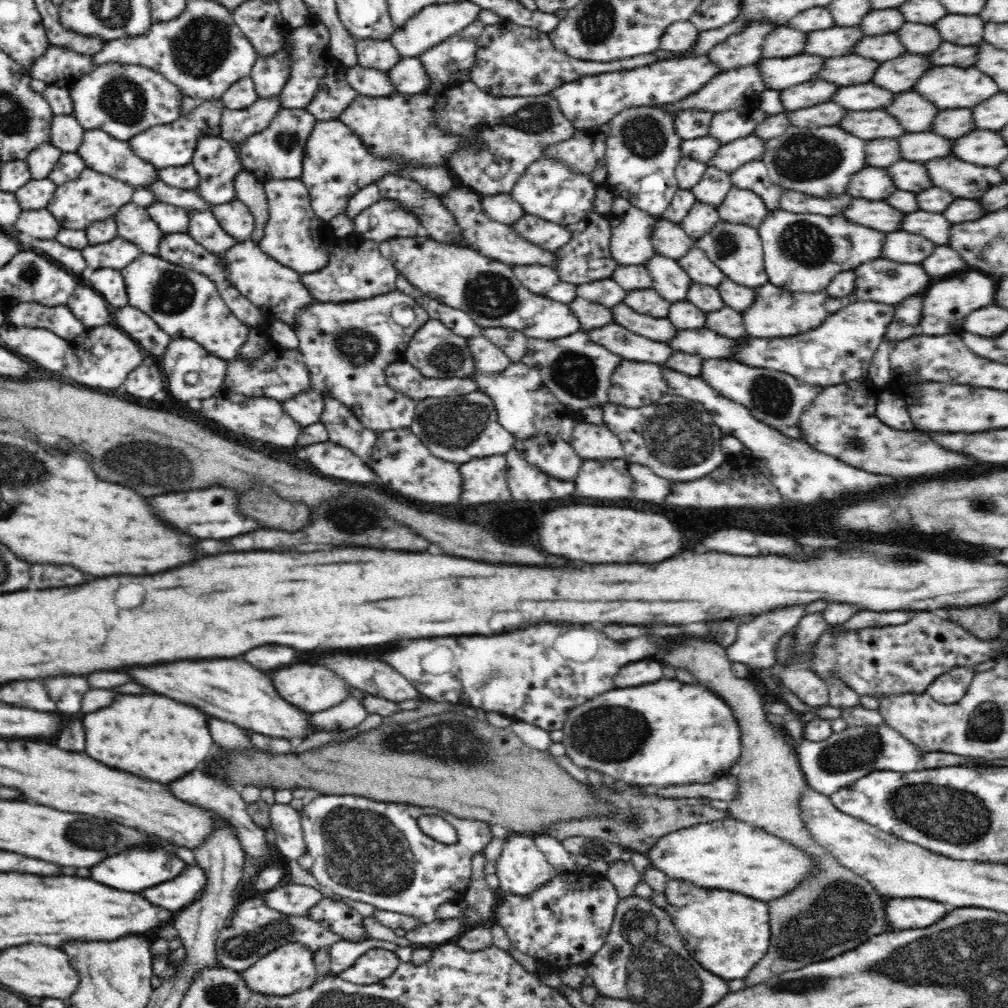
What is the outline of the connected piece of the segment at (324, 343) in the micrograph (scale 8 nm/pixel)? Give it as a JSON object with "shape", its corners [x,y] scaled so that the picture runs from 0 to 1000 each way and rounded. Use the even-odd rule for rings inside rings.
{"shape":[[[395,288],[350,300],[304,304],[296,312],[293,332],[298,338],[296,346],[306,366],[309,386],[347,403],[363,425],[378,430],[406,425],[413,401],[384,382],[382,365],[401,356],[410,331],[427,316],[412,296]]]}

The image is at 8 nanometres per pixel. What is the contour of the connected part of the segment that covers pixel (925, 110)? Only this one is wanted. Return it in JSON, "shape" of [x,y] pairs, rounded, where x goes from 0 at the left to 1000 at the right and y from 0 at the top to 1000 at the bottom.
{"shape":[[[899,91],[889,93],[887,101],[879,107],[879,111],[889,115],[899,131],[921,131],[925,119],[931,113],[931,107],[909,91]]]}

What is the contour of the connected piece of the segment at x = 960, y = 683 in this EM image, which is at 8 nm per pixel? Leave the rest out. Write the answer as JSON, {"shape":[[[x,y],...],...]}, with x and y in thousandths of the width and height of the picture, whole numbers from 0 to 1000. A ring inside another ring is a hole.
{"shape":[[[962,661],[944,663],[925,677],[919,686],[929,696],[946,698],[958,688],[966,671]]]}

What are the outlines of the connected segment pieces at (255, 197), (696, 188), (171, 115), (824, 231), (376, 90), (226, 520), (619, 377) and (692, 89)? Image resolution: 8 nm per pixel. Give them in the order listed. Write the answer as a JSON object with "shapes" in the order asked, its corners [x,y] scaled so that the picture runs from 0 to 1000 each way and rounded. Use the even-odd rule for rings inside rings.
{"shapes":[[[[244,169],[236,173],[233,180],[235,197],[246,203],[253,216],[253,228],[249,237],[256,243],[261,235],[261,224],[266,218],[266,201],[261,182]]],[[[701,165],[696,179],[686,187],[686,190],[689,193],[691,199],[696,199],[711,206],[722,194],[726,185],[725,173],[708,165]]],[[[107,63],[94,65],[72,81],[69,96],[73,100],[72,114],[83,129],[101,129],[115,139],[127,140],[152,125],[177,119],[184,93],[145,65]]],[[[775,206],[763,209],[751,230],[756,239],[758,264],[763,280],[784,290],[794,291],[817,289],[829,272],[873,256],[879,236],[879,231],[843,219],[837,213],[788,212]]],[[[355,63],[341,66],[342,78],[356,93],[369,96],[381,96],[392,93],[393,88],[382,71],[370,67],[363,67]]],[[[222,484],[188,486],[179,490],[155,492],[155,494],[149,494],[149,498],[165,518],[196,534],[232,534],[236,530],[252,528],[258,524],[256,516],[248,516],[238,508],[236,492],[232,486],[222,486]]],[[[618,356],[607,371],[603,399],[633,405],[649,402],[664,389],[656,362]]],[[[701,55],[673,57],[652,60],[643,65],[629,69],[595,72],[562,81],[546,91],[552,98],[556,109],[571,128],[584,128],[604,121],[616,109],[626,105],[661,104],[688,95],[700,85],[715,69],[704,61]]]]}

